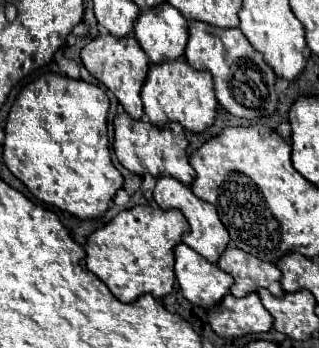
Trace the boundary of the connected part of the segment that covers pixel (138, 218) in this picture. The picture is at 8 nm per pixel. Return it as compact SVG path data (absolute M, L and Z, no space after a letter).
M133 206L121 210L111 222L97 228L87 238L87 256L83 266L99 276L111 294L121 302L135 302L141 294L163 298L173 290L173 248L181 242L187 224L179 210L161 210L153 206Z

